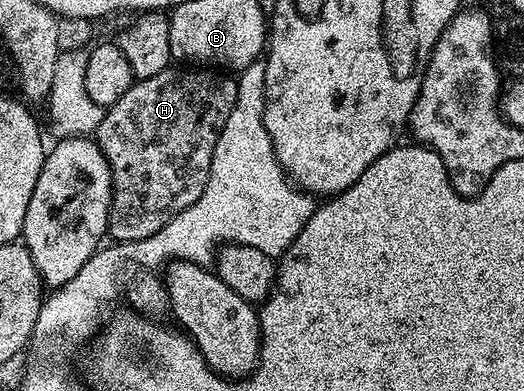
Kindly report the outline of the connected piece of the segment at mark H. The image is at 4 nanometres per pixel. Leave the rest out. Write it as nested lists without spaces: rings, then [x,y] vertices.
[[[170,66],[162,70],[162,74],[154,74],[154,78],[136,80],[118,102],[106,109],[94,139],[112,171],[112,204],[108,208],[107,235],[116,239],[113,241],[135,242],[150,238],[158,234],[170,218],[202,198],[218,134],[222,126],[226,126],[226,118],[230,118],[235,101],[236,80],[231,75],[216,70],[197,70],[192,66]]]

